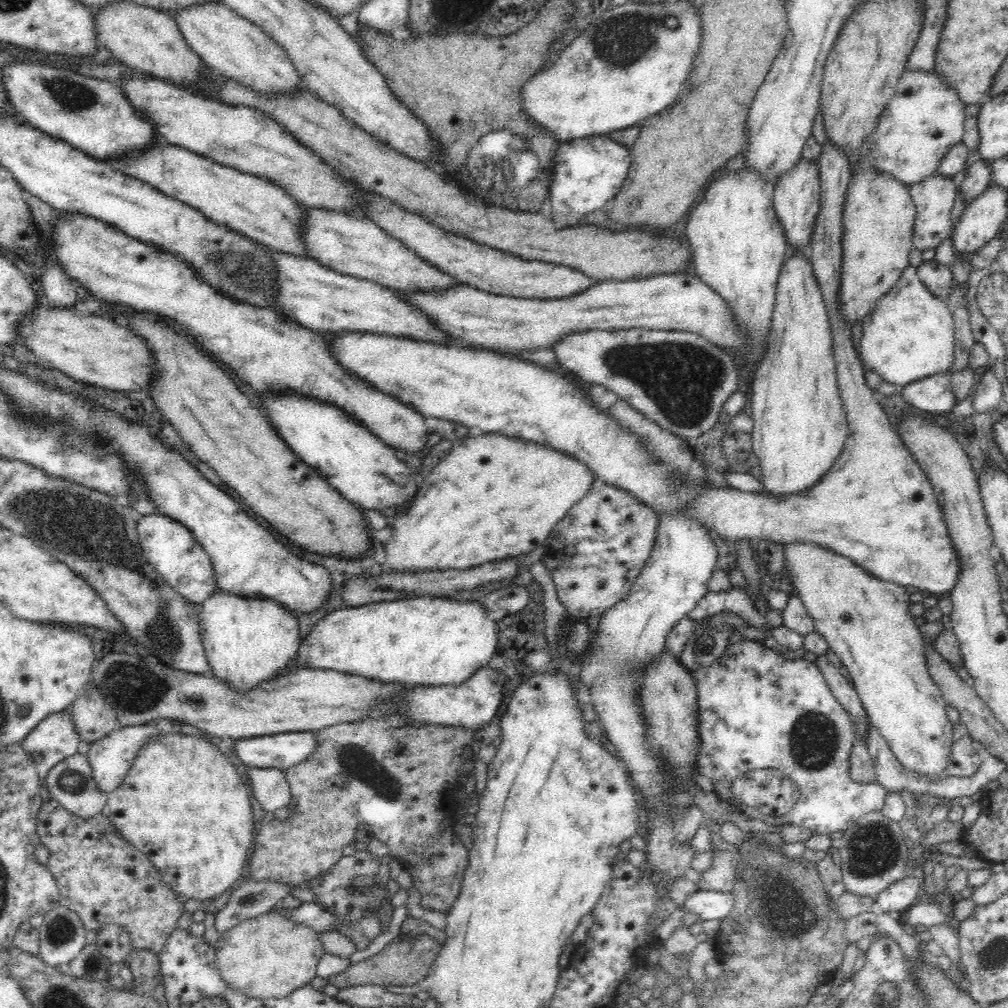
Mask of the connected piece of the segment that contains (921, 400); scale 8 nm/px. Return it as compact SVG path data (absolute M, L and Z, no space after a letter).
M946 372L926 376L901 388L901 396L910 406L926 414L938 413L943 416L950 415L955 406L952 392L951 374Z

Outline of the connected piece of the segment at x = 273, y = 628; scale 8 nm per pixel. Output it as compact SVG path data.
M218 590L202 602L199 621L212 677L223 680L236 693L247 693L260 683L298 668L299 620L272 600L244 598Z

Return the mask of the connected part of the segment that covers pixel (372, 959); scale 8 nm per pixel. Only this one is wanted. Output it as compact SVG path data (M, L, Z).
M426 933L414 934L412 938L392 940L380 952L367 957L362 962L349 965L346 970L326 978L326 984L333 984L338 990L352 986L374 984L384 988L394 986L410 986L420 982L428 975L441 944Z

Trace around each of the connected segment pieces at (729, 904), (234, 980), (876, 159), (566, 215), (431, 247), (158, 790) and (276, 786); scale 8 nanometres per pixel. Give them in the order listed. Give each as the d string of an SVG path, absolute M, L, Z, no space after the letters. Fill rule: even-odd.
M700 889L687 897L684 908L703 922L729 918L734 904L736 900L732 892Z
M264 913L246 919L220 934L212 946L222 981L250 998L279 999L316 977L319 956L325 953L316 931L290 923L280 913Z
M904 71L895 89L871 139L867 140L861 164L873 166L888 178L893 176L911 185L933 176L944 155L956 144L963 143L965 103L935 71Z
M608 135L560 142L553 160L552 182L549 186L552 221L561 222L578 216L584 218L586 214L600 210L620 190L630 170L630 162L632 157L628 146L617 144Z
M355 181L352 185L356 187L356 199L360 205L358 215L376 223L392 239L400 240L406 249L414 251L424 262L436 267L438 271L450 275L459 283L496 295L530 299L566 298L574 296L576 292L584 292L586 288L592 286L590 278L578 270L552 263L524 260L484 246L469 238L448 232L441 226L427 221L423 216L402 208L388 198L363 190Z
M173 729L167 733L158 732L156 736L148 738L148 742L144 746L140 746L140 750L136 752L136 758L132 760L132 766L128 768L122 784L107 794L108 798L104 811L117 832L129 844L143 852L152 862L152 865L160 873L160 879L164 884L168 885L174 893L178 893L181 897L194 899L198 901L198 904L201 904L203 900L214 899L232 888L236 880L243 874L243 869L249 861L250 853L248 849L253 843L252 832L255 832L250 792L250 788L246 788L241 775L238 774L234 765L228 760L228 756L222 753L217 746L198 735L187 735Z
M278 769L247 770L252 782L253 796L262 806L263 812L283 814L291 803L291 790L285 771Z

